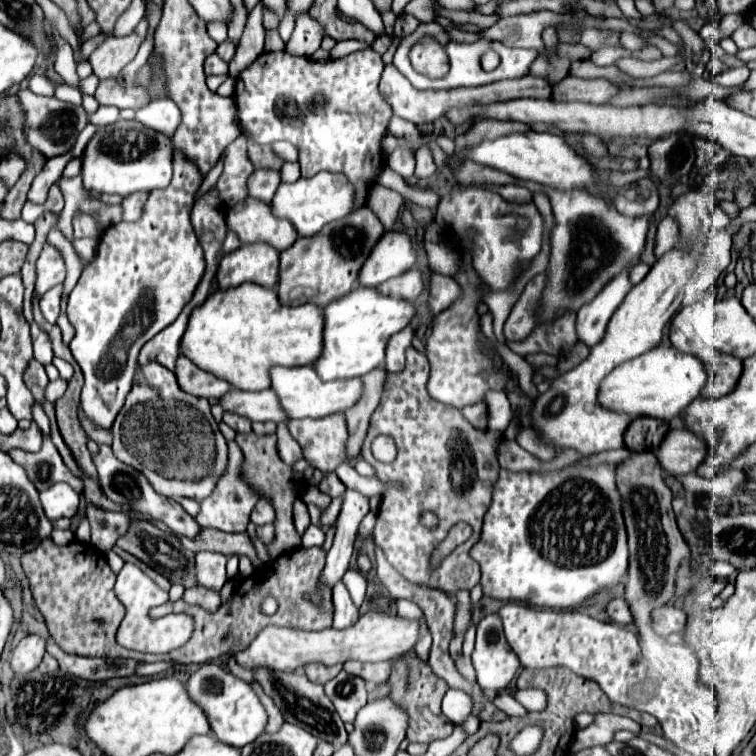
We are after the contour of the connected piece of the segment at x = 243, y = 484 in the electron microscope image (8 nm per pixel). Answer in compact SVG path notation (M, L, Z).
M229 441L227 445L229 445L229 467L227 467L227 473L217 483L217 489L213 491L213 495L201 501L201 513L195 517L195 521L202 528L219 529L219 531L225 531L225 533L241 533L241 531L247 529L249 515L251 515L255 503L259 501L259 493L241 475L243 453L241 453L239 445L235 441Z

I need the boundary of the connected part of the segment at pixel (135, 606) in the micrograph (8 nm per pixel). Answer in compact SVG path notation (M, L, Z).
M125 563L125 567L117 574L115 595L129 615L147 613L151 607L163 605L167 601L167 591L159 589L159 585L155 585L133 563Z

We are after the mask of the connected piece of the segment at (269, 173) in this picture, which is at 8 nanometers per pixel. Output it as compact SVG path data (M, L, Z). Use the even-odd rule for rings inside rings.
M257 169L249 177L249 197L255 197L259 201L271 201L277 187L281 183L279 171L273 169Z

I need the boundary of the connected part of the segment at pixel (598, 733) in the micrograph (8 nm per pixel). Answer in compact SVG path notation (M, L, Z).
M599 713L599 715L595 715L595 721L589 727L579 729L573 735L571 751L575 753L585 747L607 745L609 741L613 741L613 735L621 729L629 729L629 731L633 731L633 735L639 735L639 731L641 731L641 727L627 717L621 717L615 713Z

